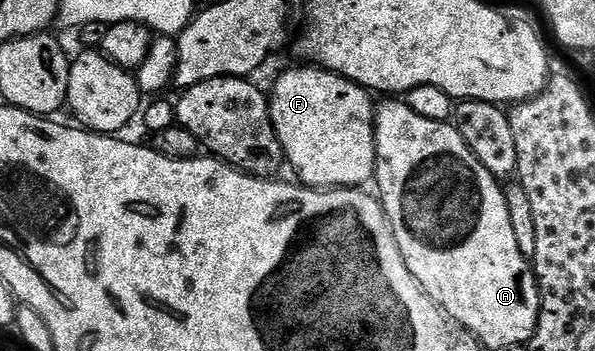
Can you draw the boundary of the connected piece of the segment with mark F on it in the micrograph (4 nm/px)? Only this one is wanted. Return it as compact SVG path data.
M298 65L302 67L294 67L291 71L286 71L274 83L274 88L269 88L268 98L270 101L270 116L272 117L272 125L276 129L276 137L282 146L282 153L285 162L290 163L290 167L295 171L297 182L315 189L329 189L332 187L356 187L361 188L366 182L373 180L376 175L376 164L378 154L376 153L376 145L374 144L374 113L376 103L371 92L366 88L356 85L352 81L348 81L343 75L337 75L334 71L327 71L324 67L317 65Z

